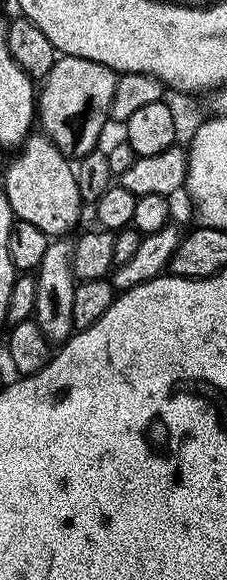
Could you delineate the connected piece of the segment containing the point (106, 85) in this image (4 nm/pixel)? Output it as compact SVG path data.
M59 56L36 93L36 121L41 132L66 157L77 159L99 148L98 140L111 120L112 95L119 74L83 57Z

